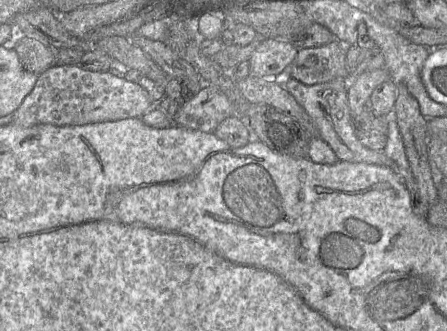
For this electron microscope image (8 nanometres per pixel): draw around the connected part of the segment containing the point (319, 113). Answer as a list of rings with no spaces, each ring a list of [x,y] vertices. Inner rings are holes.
[[[283,71],[272,79],[288,91],[305,110],[317,129],[318,137],[331,147],[338,160],[385,166],[399,173],[396,163],[383,151],[371,150],[358,140],[349,108],[347,79],[337,78],[330,82],[306,85],[291,78],[288,71]]]

